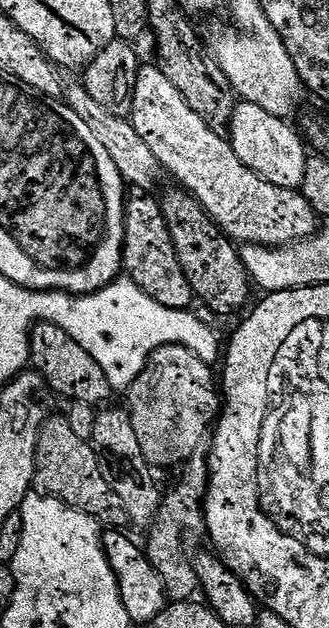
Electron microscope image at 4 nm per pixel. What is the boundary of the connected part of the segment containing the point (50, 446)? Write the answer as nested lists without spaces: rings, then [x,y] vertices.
[[[48,416],[37,439],[34,492],[42,493],[45,497],[56,497],[73,509],[82,509],[104,526],[126,526],[128,519],[125,507],[121,499],[117,499],[117,491],[109,487],[107,474],[99,466],[99,457],[95,454],[91,442],[75,434],[73,427],[69,427],[66,416],[55,416]]]

